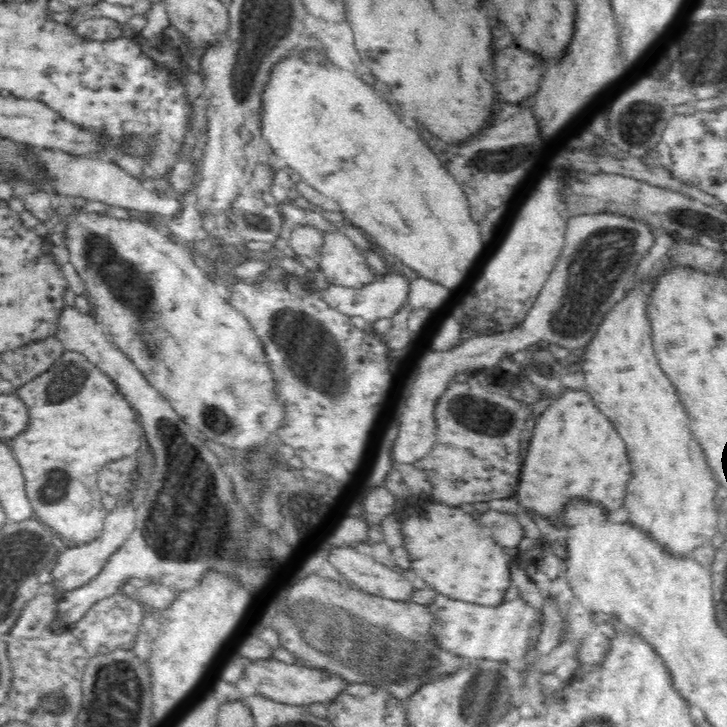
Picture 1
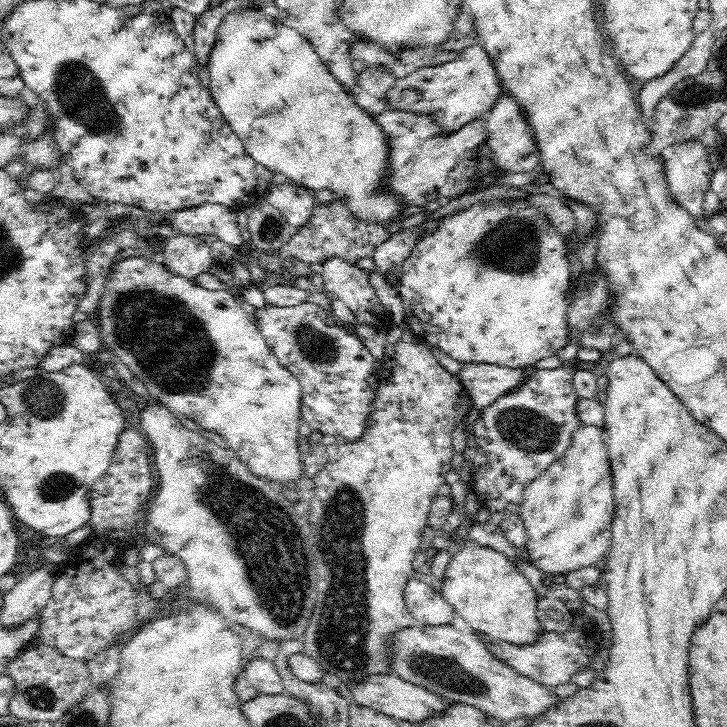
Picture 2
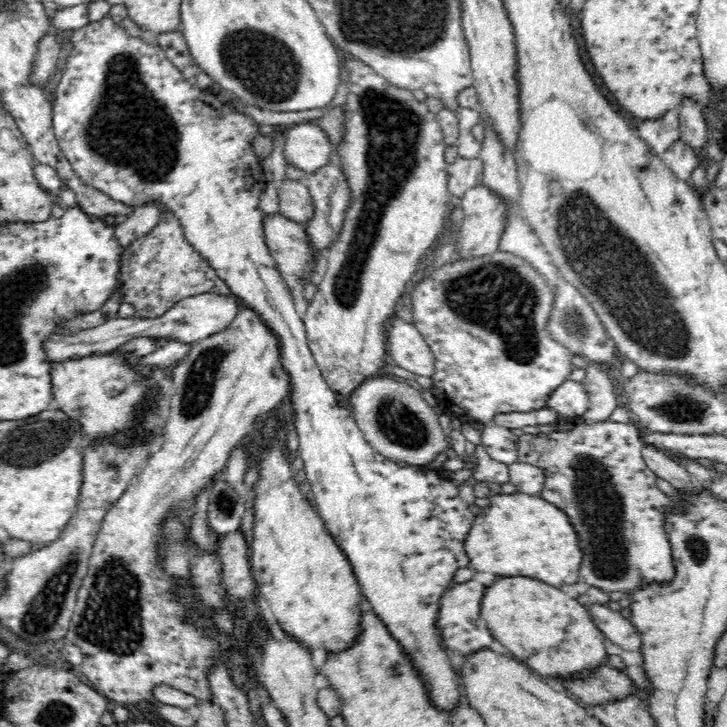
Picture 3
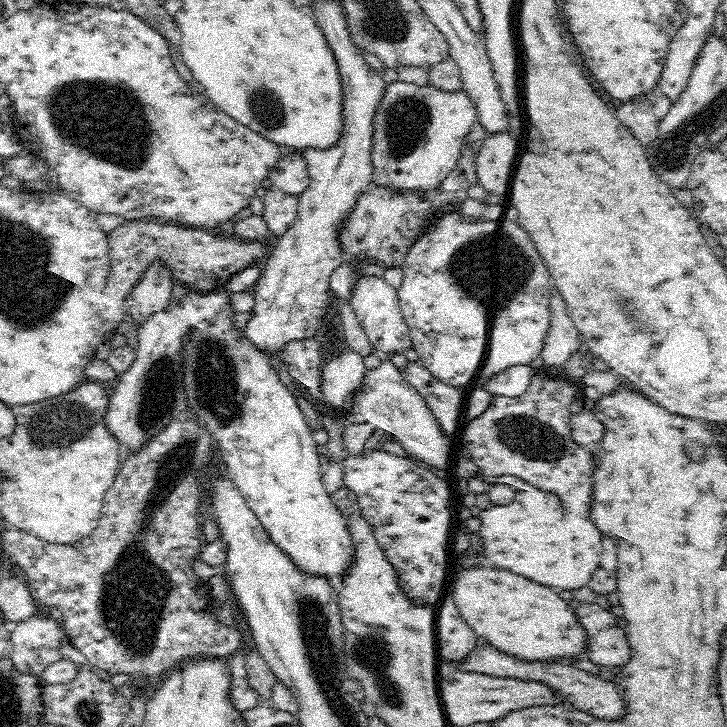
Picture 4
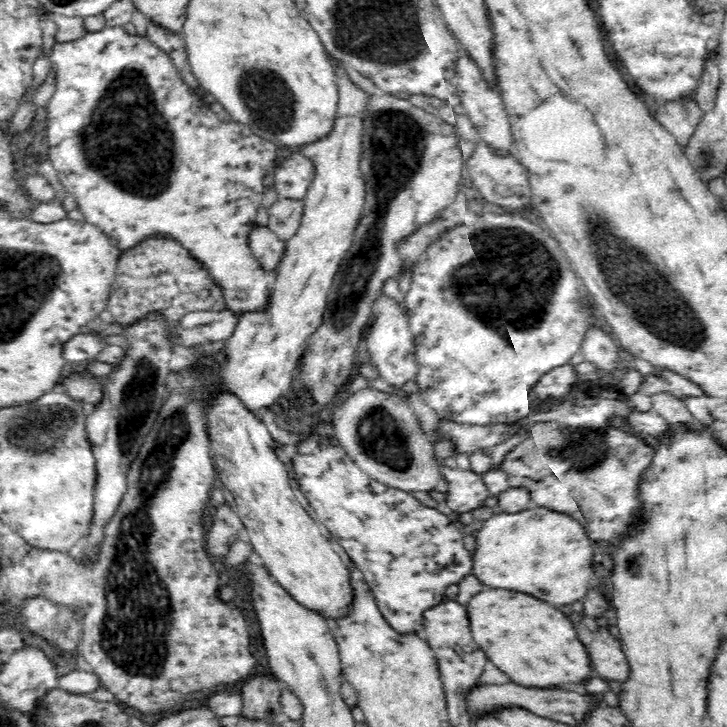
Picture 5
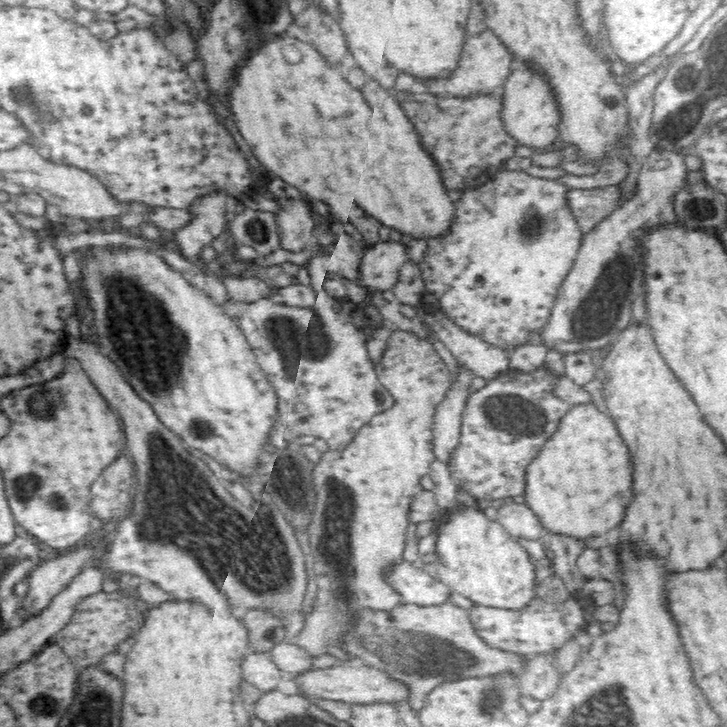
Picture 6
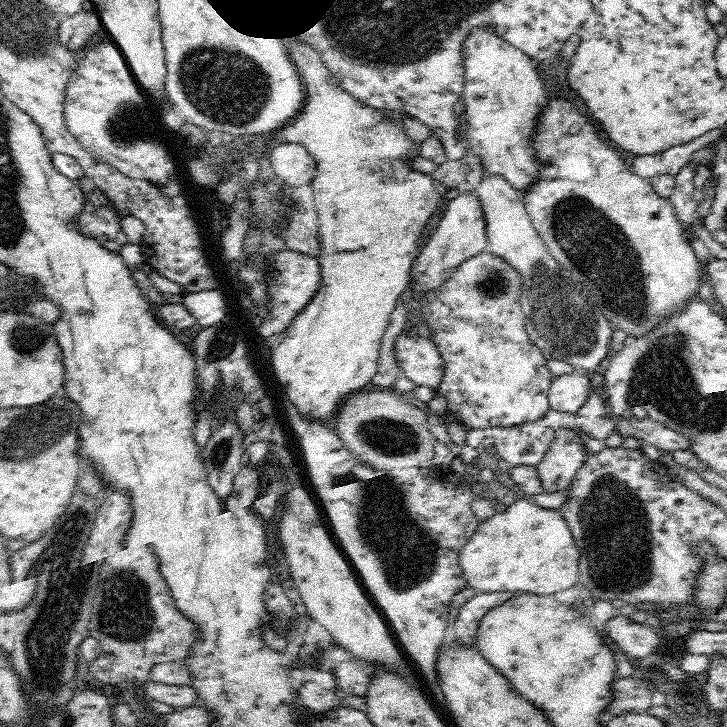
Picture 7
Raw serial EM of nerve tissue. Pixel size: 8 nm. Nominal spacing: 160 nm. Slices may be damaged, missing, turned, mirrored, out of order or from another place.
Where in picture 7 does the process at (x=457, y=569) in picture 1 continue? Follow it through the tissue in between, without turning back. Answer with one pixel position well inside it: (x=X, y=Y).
(x=551, y=655)

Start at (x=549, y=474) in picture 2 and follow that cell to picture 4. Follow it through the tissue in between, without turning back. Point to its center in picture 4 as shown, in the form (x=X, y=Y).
(x=556, y=543)

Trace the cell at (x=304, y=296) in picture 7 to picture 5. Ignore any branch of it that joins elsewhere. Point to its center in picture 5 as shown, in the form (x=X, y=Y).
(x=268, y=249)

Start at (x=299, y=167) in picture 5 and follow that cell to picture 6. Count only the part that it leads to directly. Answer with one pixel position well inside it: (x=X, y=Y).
(x=295, y=220)

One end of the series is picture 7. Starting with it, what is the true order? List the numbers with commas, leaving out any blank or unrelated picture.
7, 3, 5, 4, 2, 6, 1

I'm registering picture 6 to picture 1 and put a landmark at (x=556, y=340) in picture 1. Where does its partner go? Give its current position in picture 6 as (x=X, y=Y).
(x=575, y=339)

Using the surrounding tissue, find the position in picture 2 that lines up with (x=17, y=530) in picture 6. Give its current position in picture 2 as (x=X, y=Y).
(x=20, y=518)

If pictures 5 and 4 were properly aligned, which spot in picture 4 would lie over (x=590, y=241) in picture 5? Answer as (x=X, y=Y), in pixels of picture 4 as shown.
(x=558, y=239)

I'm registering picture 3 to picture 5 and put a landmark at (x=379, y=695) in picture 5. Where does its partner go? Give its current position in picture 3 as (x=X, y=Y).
(x=365, y=695)

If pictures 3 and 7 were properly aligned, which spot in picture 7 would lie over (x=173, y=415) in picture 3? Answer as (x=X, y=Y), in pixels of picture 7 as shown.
(x=178, y=393)

